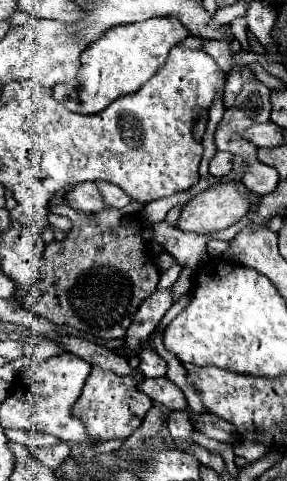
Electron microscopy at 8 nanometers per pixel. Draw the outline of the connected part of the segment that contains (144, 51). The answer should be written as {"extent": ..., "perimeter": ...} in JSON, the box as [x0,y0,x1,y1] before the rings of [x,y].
{"extent":[52,16,190,114],"perimeter":[[[174,16],[152,18],[130,26],[110,28],[102,38],[82,52],[82,68],[78,76],[62,86],[52,88],[52,96],[70,112],[96,114],[110,106],[116,98],[136,92],[166,62],[170,48],[188,38],[190,32]]]}

